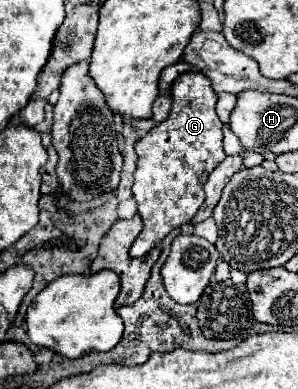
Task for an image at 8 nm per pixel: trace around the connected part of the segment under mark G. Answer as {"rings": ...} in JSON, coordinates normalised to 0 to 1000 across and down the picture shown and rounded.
{"rings":[[[674,185],[607,190],[574,226],[581,278],[560,308],[520,319],[473,360],[453,365],[460,432],[446,504],[480,560],[480,591],[446,622],[433,653],[446,663],[487,658],[574,591],[641,571],[688,514],[681,478],[721,427],[755,406],[748,391],[748,319],[721,293],[728,242]]]}

